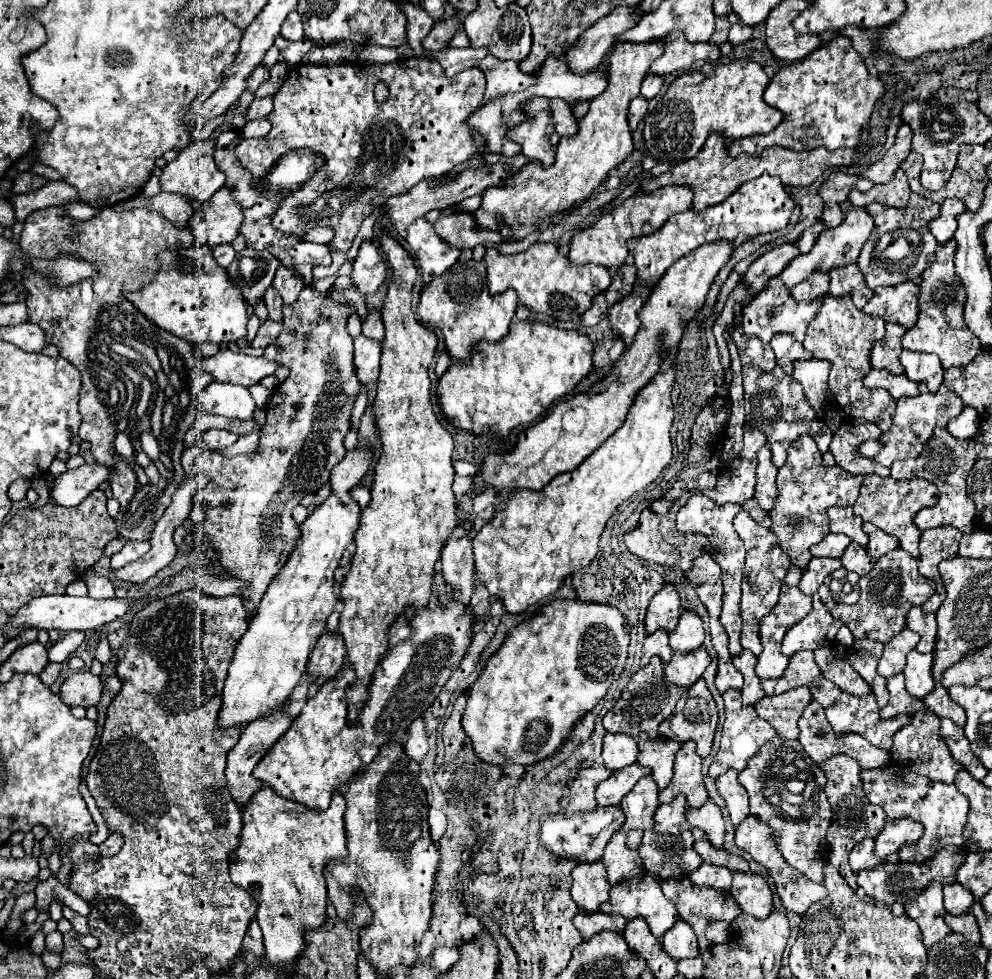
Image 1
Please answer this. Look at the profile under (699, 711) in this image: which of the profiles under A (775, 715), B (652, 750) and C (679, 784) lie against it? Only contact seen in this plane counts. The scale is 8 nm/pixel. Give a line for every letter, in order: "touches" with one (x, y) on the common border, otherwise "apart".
A: apart
B: touches (670, 738)
C: touches (694, 747)

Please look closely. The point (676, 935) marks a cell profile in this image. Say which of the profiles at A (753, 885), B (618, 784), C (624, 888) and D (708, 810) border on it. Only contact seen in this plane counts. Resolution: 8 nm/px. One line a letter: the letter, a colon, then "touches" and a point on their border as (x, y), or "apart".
A: apart
B: apart
C: touches (668, 928)
D: apart

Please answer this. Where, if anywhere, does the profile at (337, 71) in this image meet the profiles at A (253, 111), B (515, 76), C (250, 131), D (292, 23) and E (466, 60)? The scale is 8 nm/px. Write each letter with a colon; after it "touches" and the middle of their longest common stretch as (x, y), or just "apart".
A: touches (272, 107)
B: touches (485, 80)
C: touches (265, 135)
D: apart
E: touches (457, 73)

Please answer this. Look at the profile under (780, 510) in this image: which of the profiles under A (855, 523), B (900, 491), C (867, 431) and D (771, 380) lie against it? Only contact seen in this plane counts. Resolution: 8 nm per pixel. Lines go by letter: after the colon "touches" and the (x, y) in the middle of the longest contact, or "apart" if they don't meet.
A: touches (828, 516)
B: touches (858, 491)
C: touches (847, 471)
D: touches (789, 447)

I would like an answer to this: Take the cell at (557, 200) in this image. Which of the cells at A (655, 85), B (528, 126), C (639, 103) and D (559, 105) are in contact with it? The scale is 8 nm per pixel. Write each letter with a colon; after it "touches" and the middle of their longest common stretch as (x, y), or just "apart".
A: touches (641, 83)
B: touches (542, 162)
C: touches (627, 112)
D: touches (576, 132)

